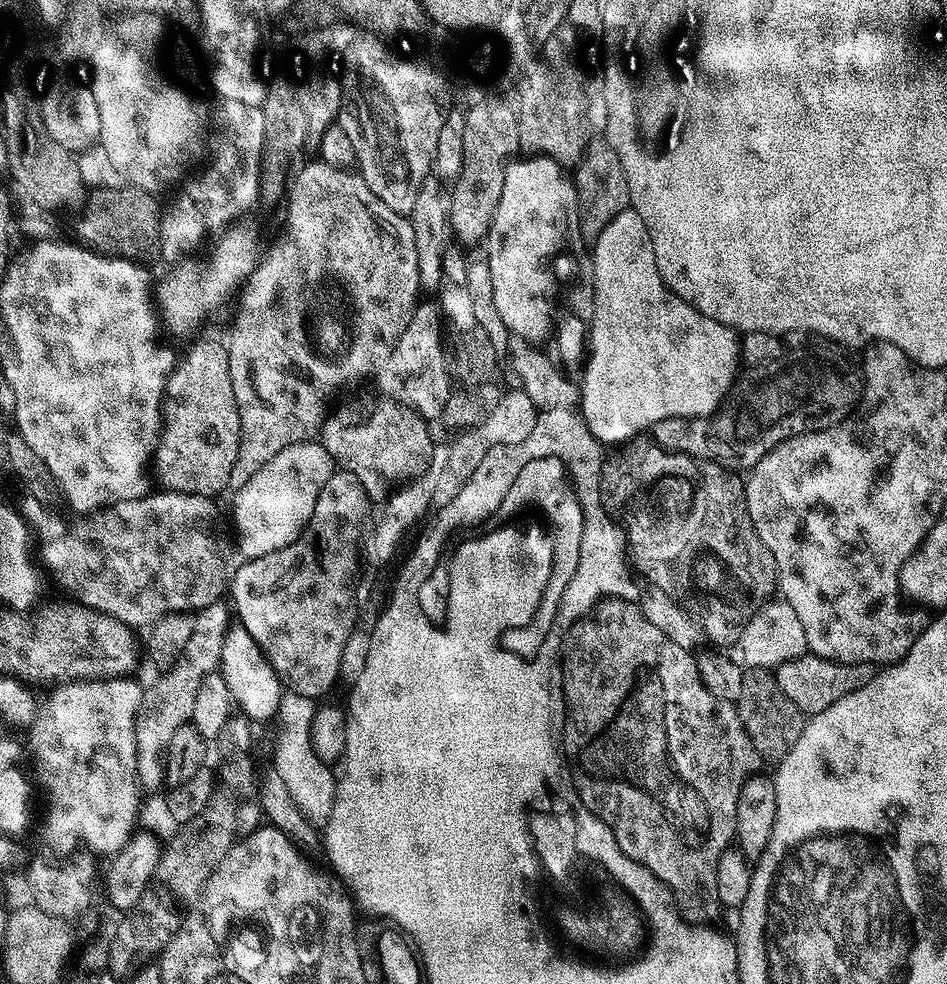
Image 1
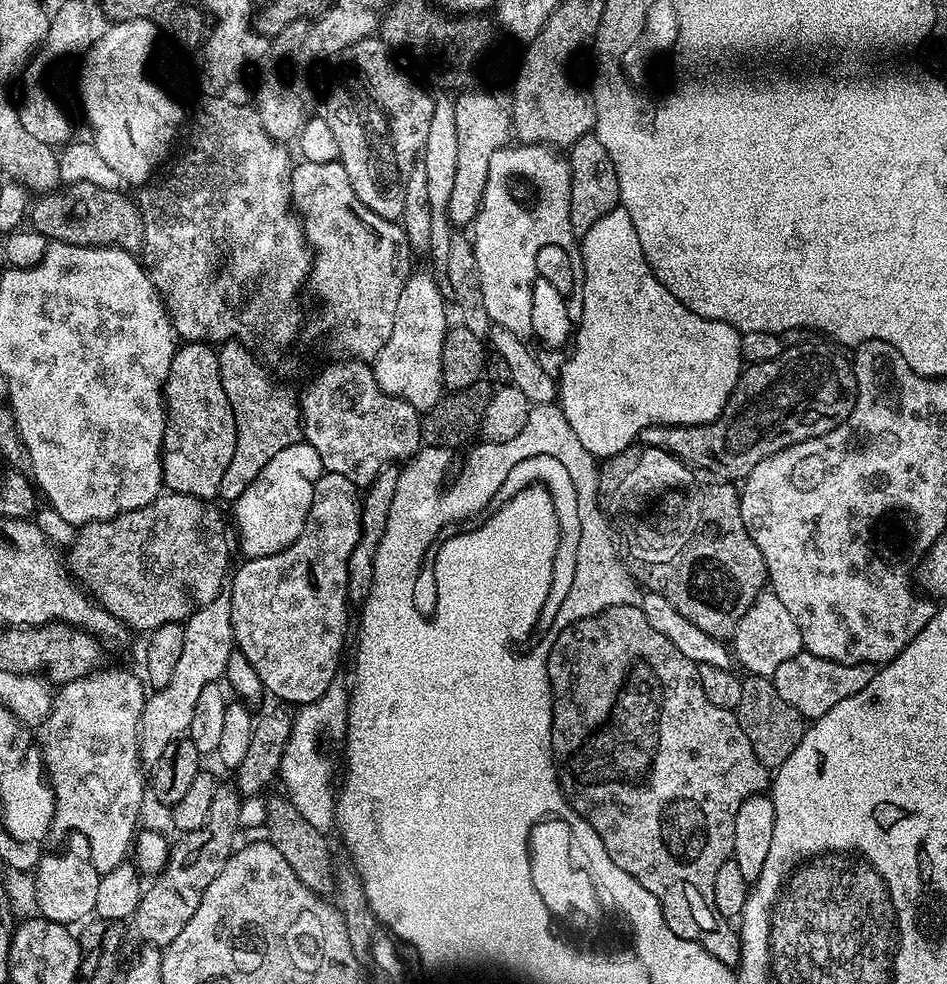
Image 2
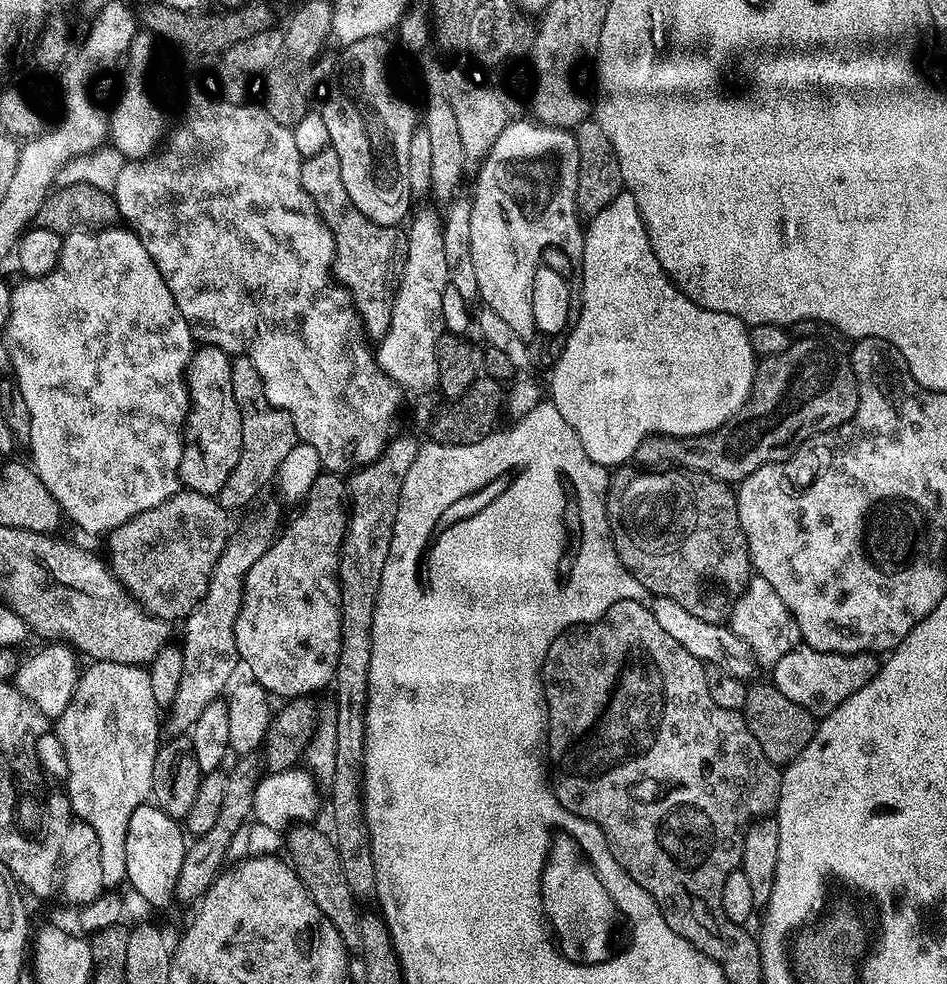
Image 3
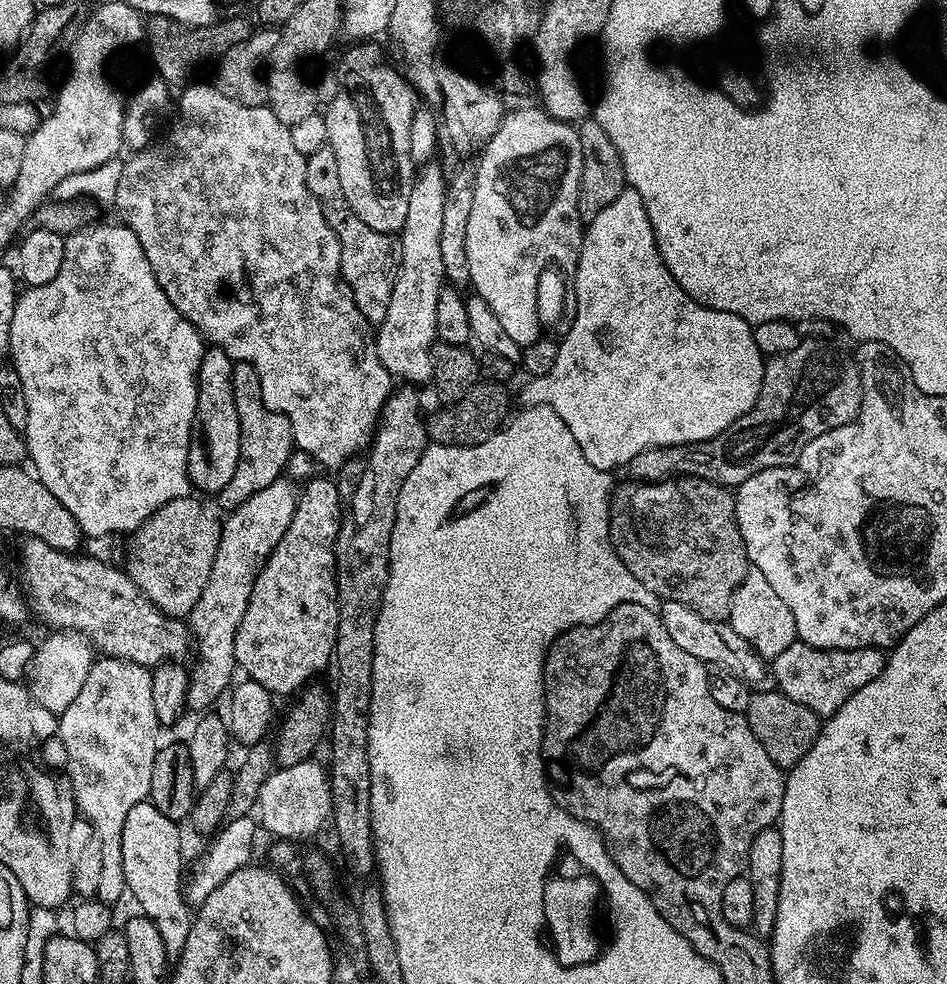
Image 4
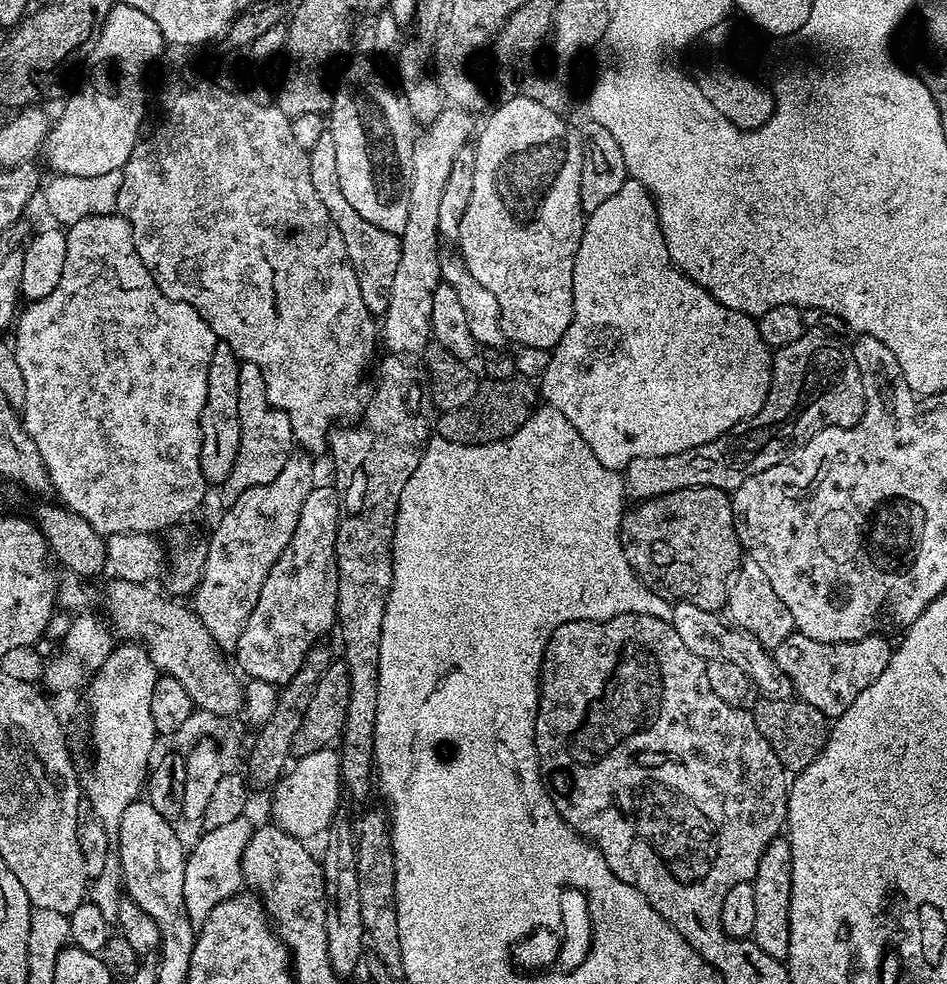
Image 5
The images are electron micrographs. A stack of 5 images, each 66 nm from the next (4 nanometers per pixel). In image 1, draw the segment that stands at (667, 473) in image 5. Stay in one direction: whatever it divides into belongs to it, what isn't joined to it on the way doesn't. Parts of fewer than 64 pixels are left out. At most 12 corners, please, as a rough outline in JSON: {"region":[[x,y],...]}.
{"region":[[843,351],[745,367],[710,416],[662,418],[652,440],[750,470],[791,436],[855,409]]}

